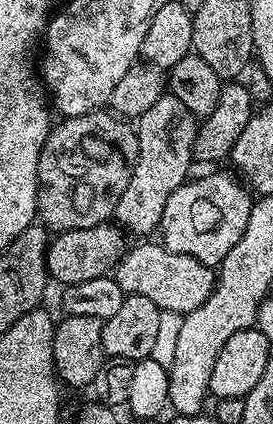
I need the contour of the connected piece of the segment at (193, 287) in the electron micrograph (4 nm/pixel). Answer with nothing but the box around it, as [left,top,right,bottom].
[115,244,215,315]

